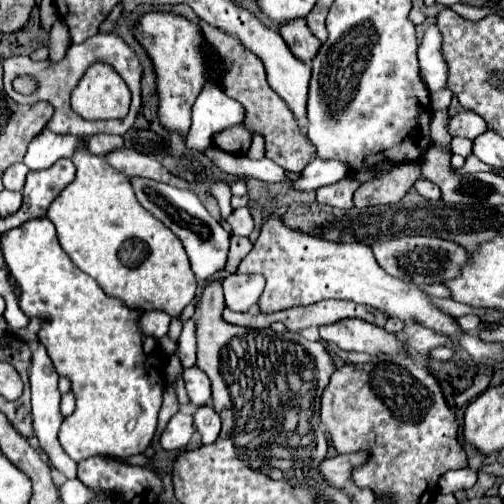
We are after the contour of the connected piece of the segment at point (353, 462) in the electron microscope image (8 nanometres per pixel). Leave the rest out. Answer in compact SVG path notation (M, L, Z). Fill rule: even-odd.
M358 452L346 454L346 456L336 456L336 458L324 460L320 466L320 472L332 486L344 488L350 482L352 472L354 472L354 468L358 468L360 462L362 462L362 458L358 456Z

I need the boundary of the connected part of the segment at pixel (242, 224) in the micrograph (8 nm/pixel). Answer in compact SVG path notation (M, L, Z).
M238 208L234 210L228 220L226 220L232 228L232 236L250 236L252 228L254 228L254 222L252 222L252 216L248 212L248 208Z

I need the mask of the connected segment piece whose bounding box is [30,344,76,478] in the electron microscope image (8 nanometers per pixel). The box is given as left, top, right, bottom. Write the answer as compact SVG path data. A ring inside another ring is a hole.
M38 344L32 352L32 364L30 364L30 386L32 386L32 420L34 420L34 434L40 440L42 452L48 456L48 464L56 470L60 470L66 478L76 478L76 462L60 448L58 442L58 430L62 424L62 412L60 412L60 390L58 390L58 372L52 368L52 360L48 360L46 348Z

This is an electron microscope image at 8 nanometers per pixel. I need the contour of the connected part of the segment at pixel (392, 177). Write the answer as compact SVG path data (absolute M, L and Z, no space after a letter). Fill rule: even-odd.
M420 164L394 166L392 172L362 184L354 192L354 206L366 208L376 204L394 204L410 190L410 186L414 186L418 178L420 178Z

